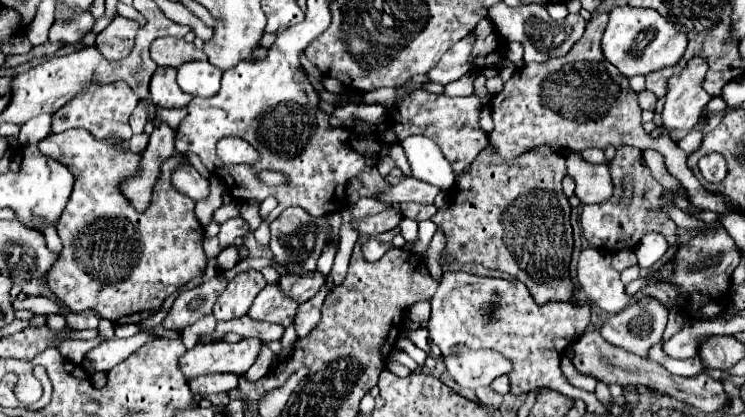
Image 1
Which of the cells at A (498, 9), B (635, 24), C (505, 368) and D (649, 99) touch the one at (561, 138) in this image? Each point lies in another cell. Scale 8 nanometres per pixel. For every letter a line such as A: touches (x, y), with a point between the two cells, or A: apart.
A: touches (565, 54)
B: touches (604, 55)
C: apart
D: touches (637, 101)

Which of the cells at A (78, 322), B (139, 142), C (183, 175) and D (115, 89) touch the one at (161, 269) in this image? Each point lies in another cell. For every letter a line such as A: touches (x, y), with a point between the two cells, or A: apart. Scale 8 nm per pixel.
A: touches (73, 312)
B: touches (123, 150)
C: touches (177, 188)
D: touches (88, 132)

